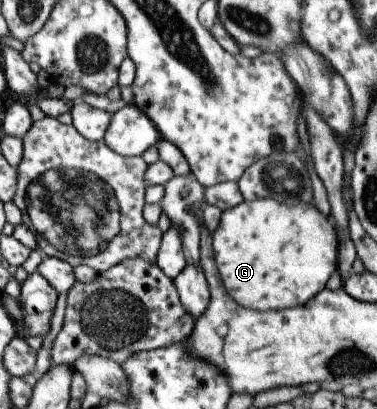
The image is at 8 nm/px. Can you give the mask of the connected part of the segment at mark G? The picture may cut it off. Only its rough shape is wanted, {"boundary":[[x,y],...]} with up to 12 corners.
{"boundary":[[275,198],[221,211],[213,261],[247,309],[303,306],[336,270],[333,221]]}

